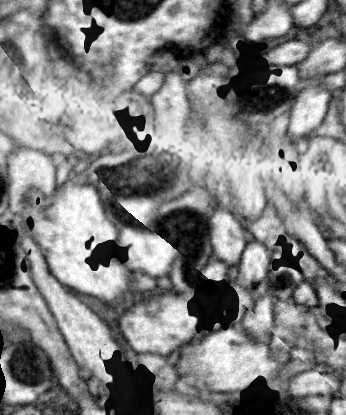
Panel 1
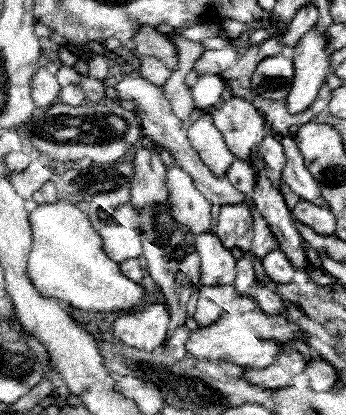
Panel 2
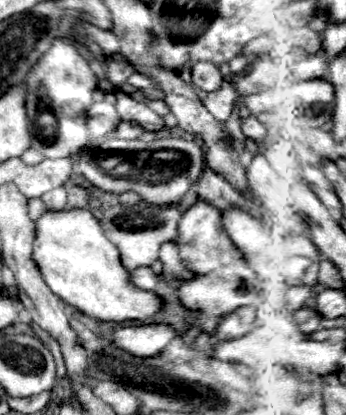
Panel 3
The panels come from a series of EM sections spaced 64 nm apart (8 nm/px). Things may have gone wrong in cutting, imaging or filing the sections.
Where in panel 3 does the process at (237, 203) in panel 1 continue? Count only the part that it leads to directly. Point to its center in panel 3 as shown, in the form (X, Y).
(267, 188)

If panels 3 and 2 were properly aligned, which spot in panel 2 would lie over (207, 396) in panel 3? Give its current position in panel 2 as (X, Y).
(197, 391)

